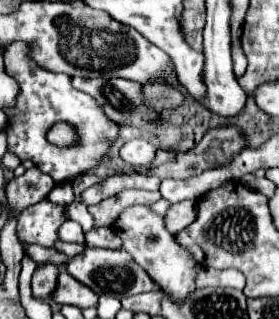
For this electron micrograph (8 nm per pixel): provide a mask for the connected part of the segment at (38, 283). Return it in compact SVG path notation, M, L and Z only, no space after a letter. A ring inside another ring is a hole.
M39 265L33 273L33 297L49 299L57 285L59 267L55 265Z

